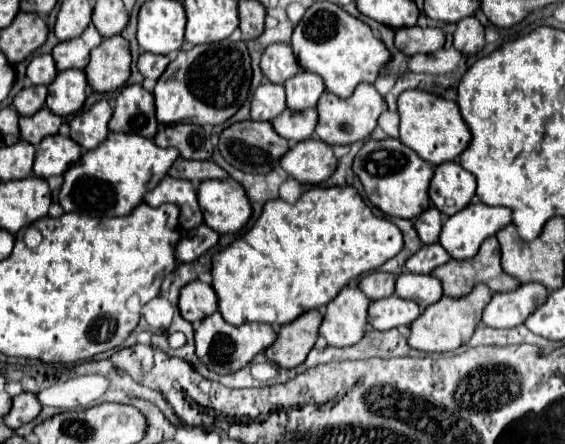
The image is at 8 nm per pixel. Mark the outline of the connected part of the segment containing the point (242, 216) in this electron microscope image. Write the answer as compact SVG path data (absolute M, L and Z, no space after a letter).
M225 178L225 180L203 180L197 188L197 200L203 212L203 220L209 228L213 228L219 234L233 234L239 232L251 216L251 204L247 204L247 194L235 180Z

